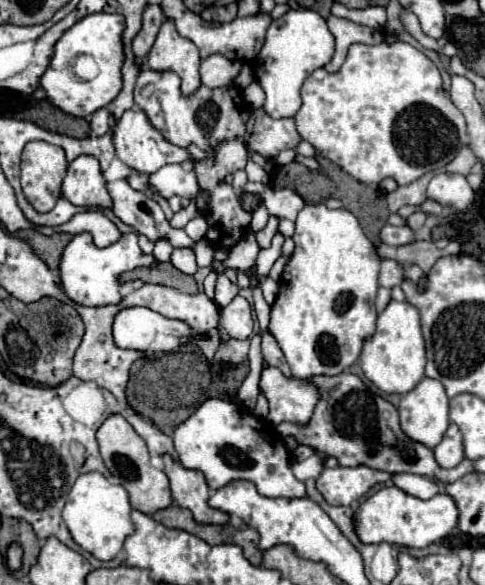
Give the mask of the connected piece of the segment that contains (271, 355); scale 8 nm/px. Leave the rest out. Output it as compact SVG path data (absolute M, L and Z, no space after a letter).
M268 331L262 333L262 355L264 355L264 361L266 361L268 365L278 367L286 377L292 377L292 373L290 373L290 369L288 369L288 363L286 363L286 359L284 359L284 353L280 351L276 339L274 339Z

